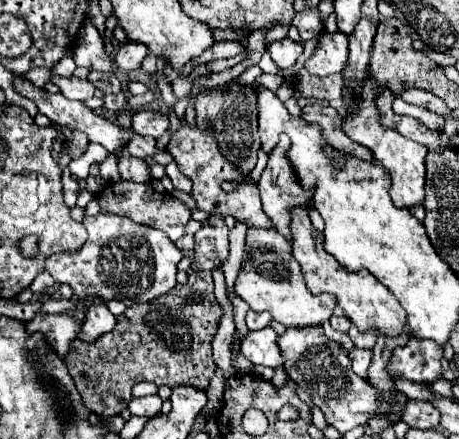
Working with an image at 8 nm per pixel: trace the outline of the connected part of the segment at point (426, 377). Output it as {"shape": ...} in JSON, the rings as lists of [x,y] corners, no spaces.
{"shape":[[[410,339],[404,347],[396,347],[390,359],[390,373],[404,375],[410,381],[434,383],[442,377],[442,347],[430,339]]]}

